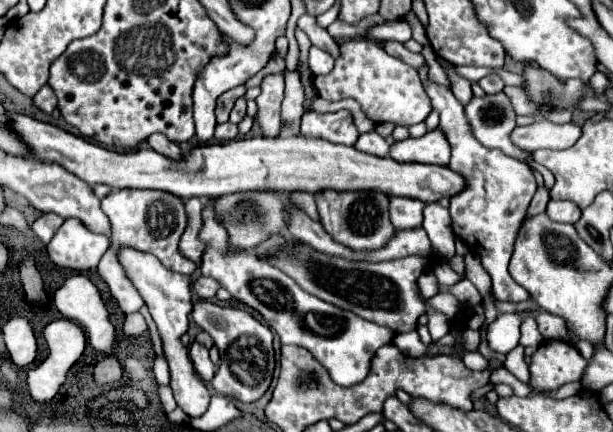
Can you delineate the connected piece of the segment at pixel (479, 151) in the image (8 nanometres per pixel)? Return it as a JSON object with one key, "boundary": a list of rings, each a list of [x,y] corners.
{"boundary":[[[422,68],[420,78],[424,82],[426,94],[432,100],[432,106],[440,112],[440,128],[444,130],[452,146],[452,158],[448,168],[462,174],[462,178],[466,180],[464,188],[450,198],[448,210],[453,231],[458,238],[462,238],[468,250],[472,250],[482,260],[482,266],[488,270],[492,278],[492,290],[496,300],[524,302],[530,298],[530,294],[510,278],[508,260],[514,250],[514,240],[520,222],[526,216],[528,204],[536,192],[536,178],[524,162],[514,160],[504,152],[482,146],[472,136],[472,128],[468,124],[464,106],[454,98],[454,94],[448,88],[430,84],[426,80],[426,72],[428,68]]]}

